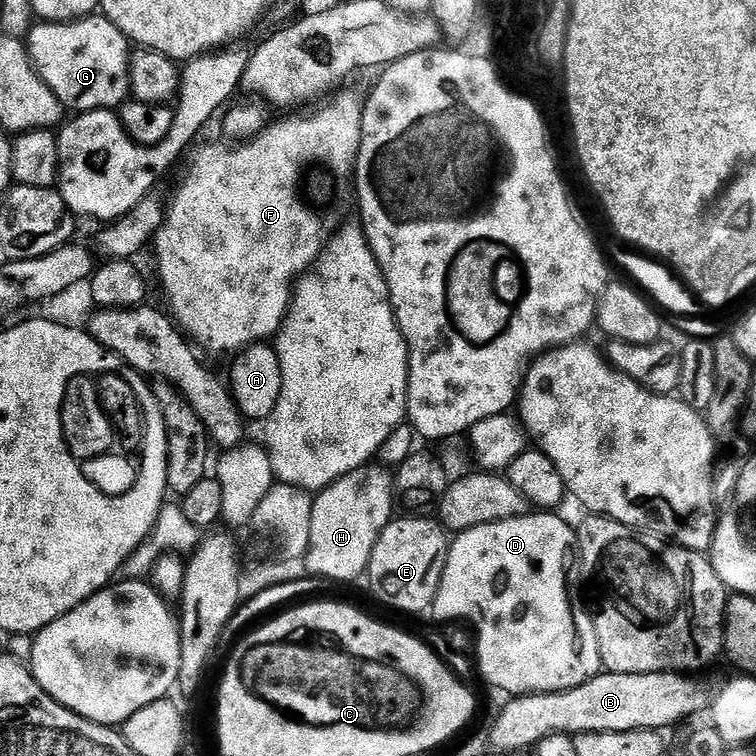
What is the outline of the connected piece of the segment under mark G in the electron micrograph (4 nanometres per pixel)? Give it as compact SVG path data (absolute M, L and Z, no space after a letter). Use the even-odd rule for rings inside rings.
M103 14L86 16L75 22L40 22L26 37L26 47L36 72L54 90L54 94L73 113L93 112L94 110L119 109L130 96L130 78L128 61L130 59L130 41Z

